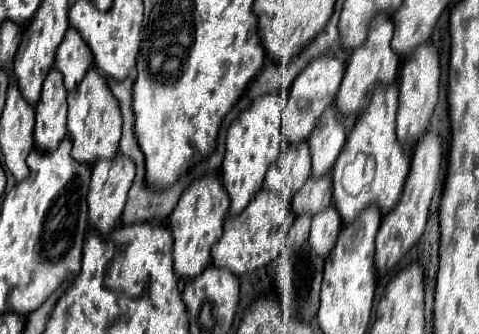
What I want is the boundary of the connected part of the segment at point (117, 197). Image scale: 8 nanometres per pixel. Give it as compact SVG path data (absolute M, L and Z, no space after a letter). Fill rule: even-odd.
M117 156L113 162L105 162L105 160L97 160L93 164L91 170L91 184L89 184L89 194L87 194L87 202L89 202L89 224L101 232L101 234L111 234L117 224L119 218L123 214L125 202L127 202L127 192L133 184L135 178L135 162L127 156Z

